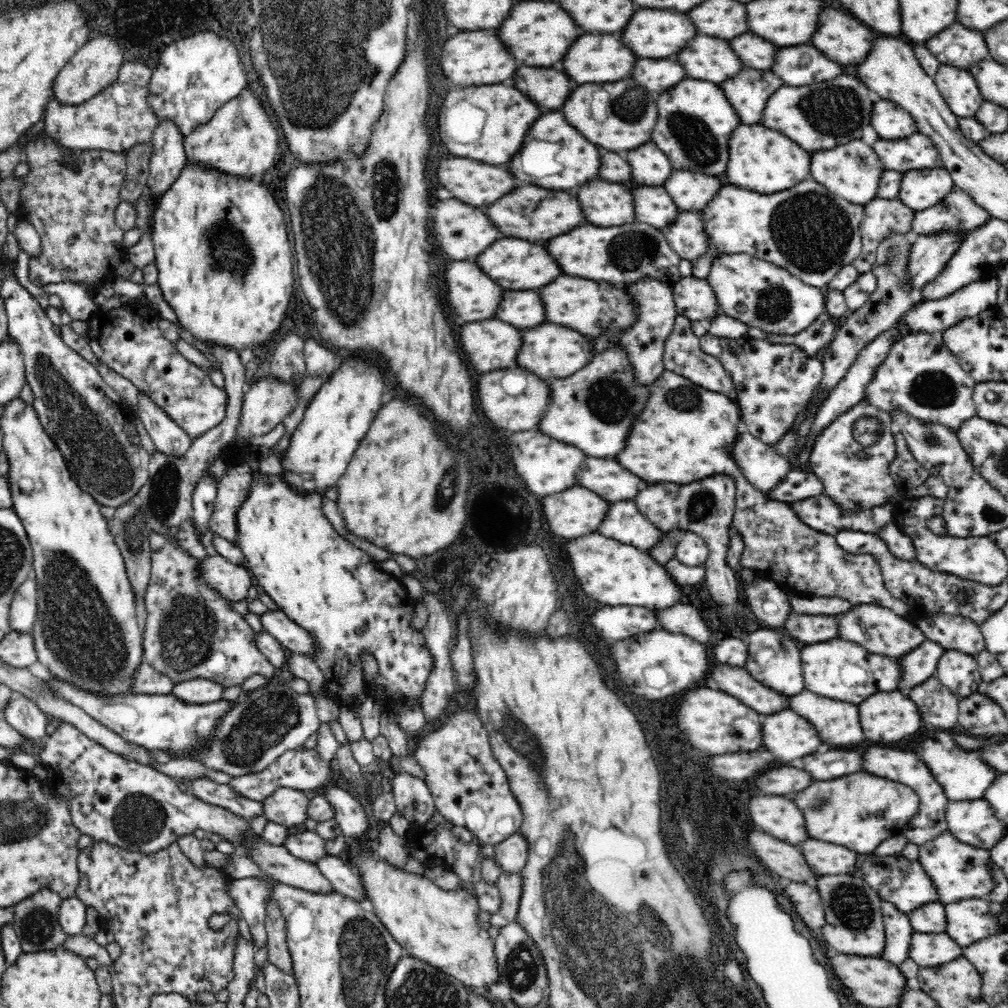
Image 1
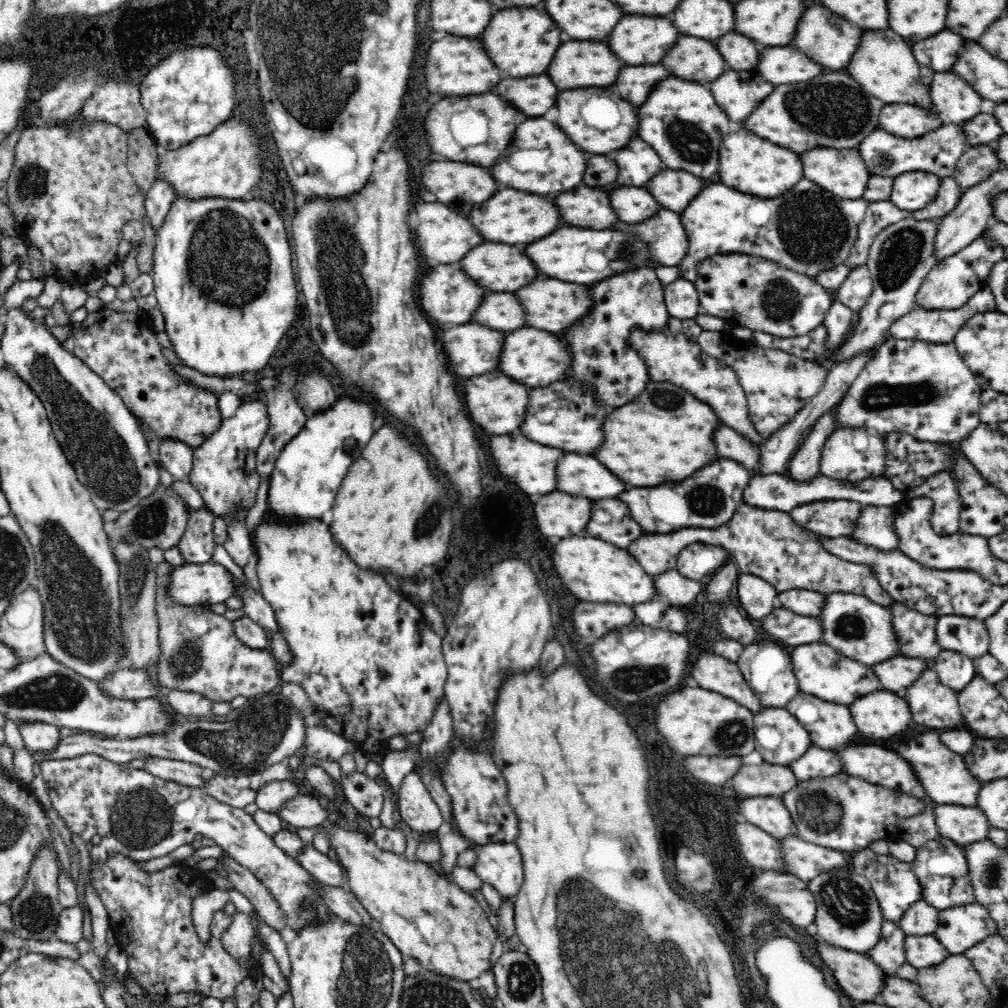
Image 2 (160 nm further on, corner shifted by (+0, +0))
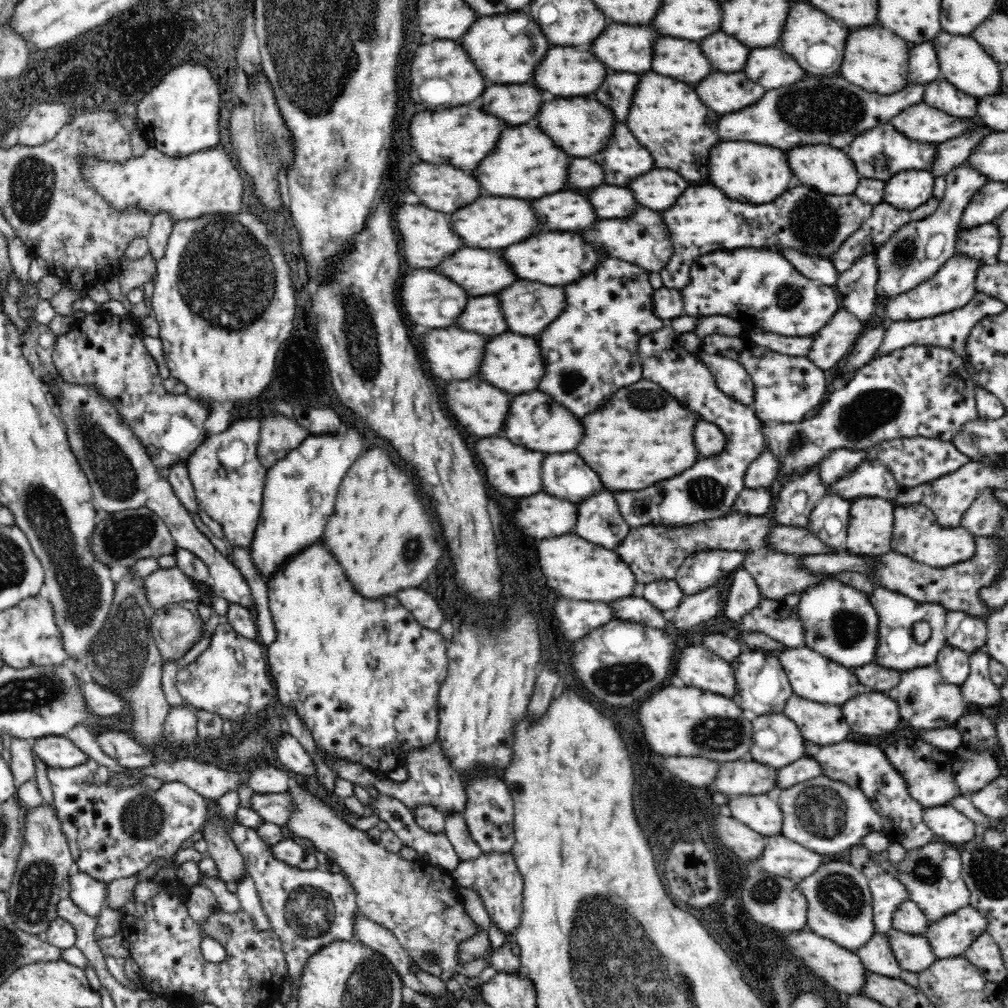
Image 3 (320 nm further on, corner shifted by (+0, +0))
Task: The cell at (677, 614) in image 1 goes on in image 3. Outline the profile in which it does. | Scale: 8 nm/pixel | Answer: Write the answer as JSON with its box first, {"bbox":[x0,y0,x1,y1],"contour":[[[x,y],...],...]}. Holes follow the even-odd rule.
{"bbox":[610,595,668,630],"contour":[[[629,595],[628,598],[610,602],[610,607],[613,611],[612,618],[638,622],[654,629],[668,630],[668,614],[657,610],[644,598],[634,598]]]}

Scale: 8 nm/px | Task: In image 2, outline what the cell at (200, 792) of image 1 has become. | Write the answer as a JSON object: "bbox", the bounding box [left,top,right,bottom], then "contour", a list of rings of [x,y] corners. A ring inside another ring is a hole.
{"bbox":[142,756,206,787],"contour":[[[146,756],[143,759],[142,769],[158,778],[188,786],[202,787],[202,772],[206,772],[204,767],[192,763],[152,756]]]}

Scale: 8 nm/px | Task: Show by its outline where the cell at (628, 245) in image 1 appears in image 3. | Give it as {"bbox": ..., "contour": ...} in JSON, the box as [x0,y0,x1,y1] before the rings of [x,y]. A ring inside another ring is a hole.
{"bbox":[502,232,606,286],"contour":[[[544,232],[536,234],[528,240],[522,240],[518,244],[512,244],[510,248],[502,250],[502,256],[506,262],[512,266],[518,278],[548,284],[548,286],[562,286],[562,284],[572,284],[588,274],[596,264],[606,259],[604,251],[598,251],[592,244],[584,242],[580,234],[574,232]]]}

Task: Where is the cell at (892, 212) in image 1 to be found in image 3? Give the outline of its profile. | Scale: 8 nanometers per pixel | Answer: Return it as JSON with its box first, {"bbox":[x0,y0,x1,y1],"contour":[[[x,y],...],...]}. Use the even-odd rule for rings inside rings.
{"bbox":[830,202,912,273],"contour":[[[884,202],[873,205],[873,213],[869,217],[859,230],[832,252],[830,261],[839,273],[848,270],[864,252],[872,252],[882,246],[894,232],[912,221],[910,211],[898,210]]]}

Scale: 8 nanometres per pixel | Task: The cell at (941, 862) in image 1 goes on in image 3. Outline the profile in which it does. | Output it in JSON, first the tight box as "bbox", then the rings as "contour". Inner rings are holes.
{"bbox":[894,839,970,926],"contour":[[[936,839],[922,848],[906,850],[904,858],[894,867],[896,867],[896,877],[908,891],[908,900],[920,907],[926,915],[928,926],[943,916],[969,905],[970,891],[961,877],[962,861],[959,845]]]}

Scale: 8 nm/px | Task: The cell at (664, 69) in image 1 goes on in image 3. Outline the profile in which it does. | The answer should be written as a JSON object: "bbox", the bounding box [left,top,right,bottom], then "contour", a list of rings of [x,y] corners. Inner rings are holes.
{"bbox":[594,72,638,122],"contour":[[[614,72],[604,78],[604,84],[594,92],[594,98],[600,100],[606,108],[610,108],[616,120],[624,122],[628,118],[636,84],[638,84],[638,74]]]}

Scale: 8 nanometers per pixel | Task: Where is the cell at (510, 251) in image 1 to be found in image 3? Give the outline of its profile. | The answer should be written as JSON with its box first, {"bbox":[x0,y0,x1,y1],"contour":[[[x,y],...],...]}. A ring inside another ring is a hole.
{"bbox":[440,248,516,296],"contour":[[[462,248],[440,264],[440,272],[462,286],[470,296],[500,292],[516,282],[512,268],[500,252],[482,248]]]}

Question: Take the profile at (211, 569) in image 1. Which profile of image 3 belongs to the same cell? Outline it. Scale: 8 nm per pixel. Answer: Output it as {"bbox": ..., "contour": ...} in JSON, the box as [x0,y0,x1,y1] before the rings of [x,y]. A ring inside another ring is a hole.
{"bbox":[144,567,201,610],"contour":[[[177,567],[156,570],[144,580],[146,597],[153,610],[187,600],[199,603],[201,592],[197,584],[189,580]]]}

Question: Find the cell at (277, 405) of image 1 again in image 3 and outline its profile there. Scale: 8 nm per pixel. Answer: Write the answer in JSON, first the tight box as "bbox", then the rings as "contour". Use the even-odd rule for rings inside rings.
{"bbox":[186,417,267,549],"contour":[[[243,417],[228,430],[204,439],[186,460],[199,506],[222,526],[230,549],[250,546],[260,518],[267,478],[267,470],[257,459],[260,430],[260,421]]]}

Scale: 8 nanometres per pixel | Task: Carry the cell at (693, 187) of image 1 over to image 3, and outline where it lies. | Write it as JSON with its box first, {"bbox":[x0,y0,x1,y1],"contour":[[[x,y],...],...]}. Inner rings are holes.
{"bbox":[628,168,690,212],"contour":[[[654,168],[628,182],[628,188],[642,206],[659,212],[672,206],[688,186],[690,184],[680,174],[668,168]]]}

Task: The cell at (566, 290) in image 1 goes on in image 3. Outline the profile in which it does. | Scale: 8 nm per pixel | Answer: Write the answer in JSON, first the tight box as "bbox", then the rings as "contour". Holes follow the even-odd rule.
{"bbox":[496,280,564,337],"contour":[[[518,280],[512,286],[500,290],[496,296],[502,304],[508,330],[520,336],[535,337],[564,310],[564,292],[560,286],[552,288],[546,284],[532,284],[528,280]]]}

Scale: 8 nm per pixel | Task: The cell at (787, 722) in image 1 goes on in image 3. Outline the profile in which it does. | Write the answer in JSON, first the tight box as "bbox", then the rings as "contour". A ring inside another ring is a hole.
{"bbox":[747,713,804,769],"contour":[[[783,713],[752,717],[753,745],[747,757],[779,769],[804,757],[804,738]]]}

